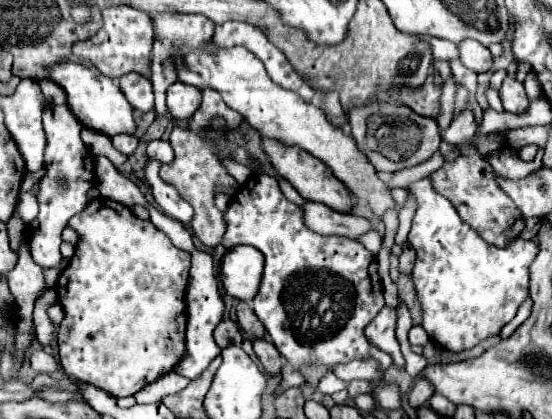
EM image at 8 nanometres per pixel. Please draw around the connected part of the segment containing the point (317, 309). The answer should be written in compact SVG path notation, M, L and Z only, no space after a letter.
M268 174L252 176L238 188L224 212L224 220L228 226L222 240L224 248L250 244L264 254L266 268L260 292L254 298L254 312L266 326L272 344L292 368L298 368L306 376L306 384L310 388L316 390L320 378L326 376L334 364L346 364L350 360L364 360L370 356L378 362L382 372L392 366L392 358L374 348L364 336L366 324L384 308L378 262L372 252L368 252L360 242L346 240L344 236L322 236L306 228L302 222L302 208L288 202L278 188L278 180Z

